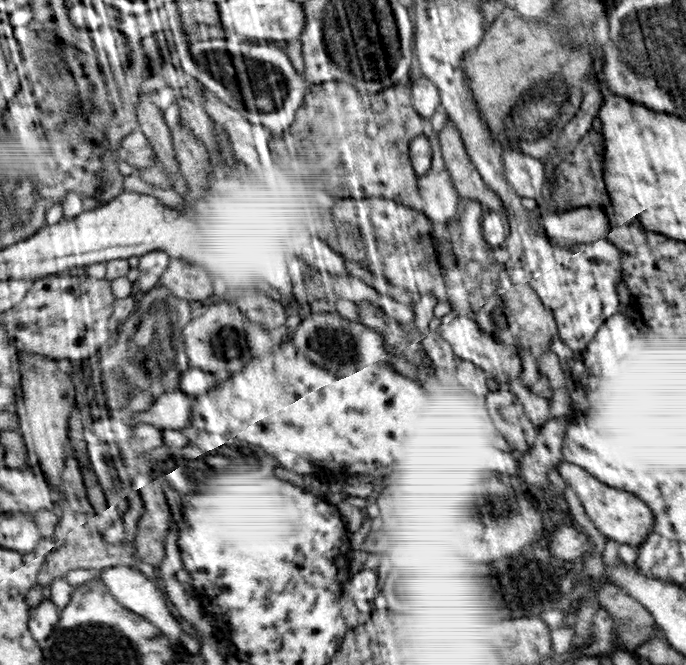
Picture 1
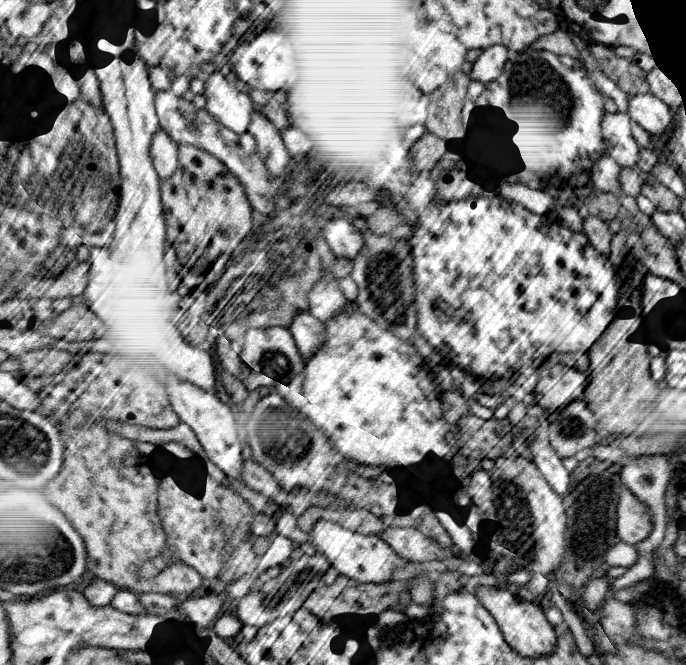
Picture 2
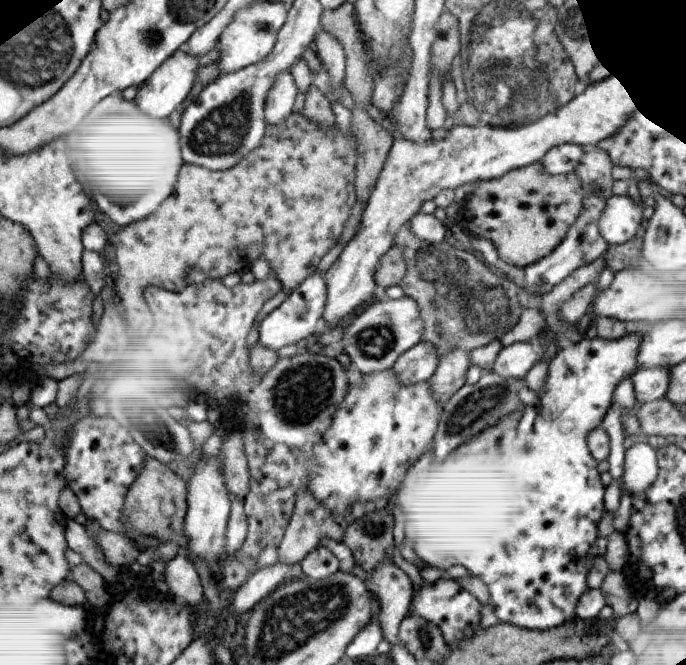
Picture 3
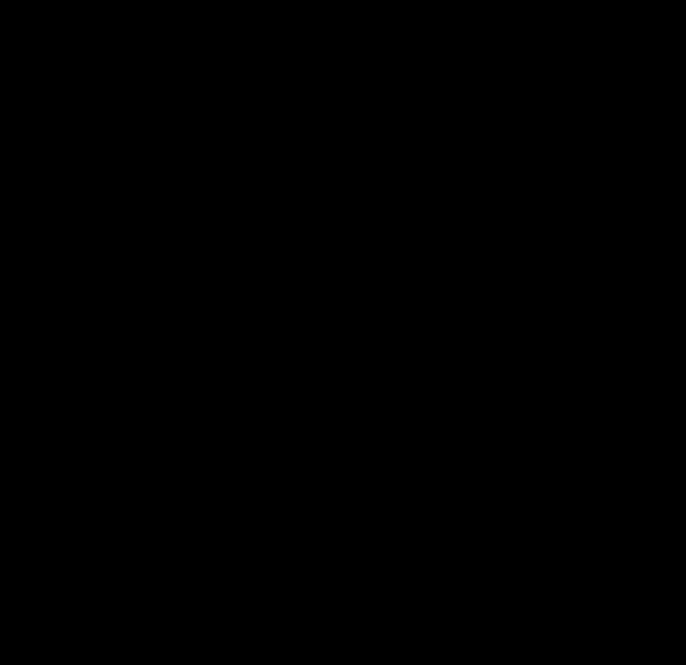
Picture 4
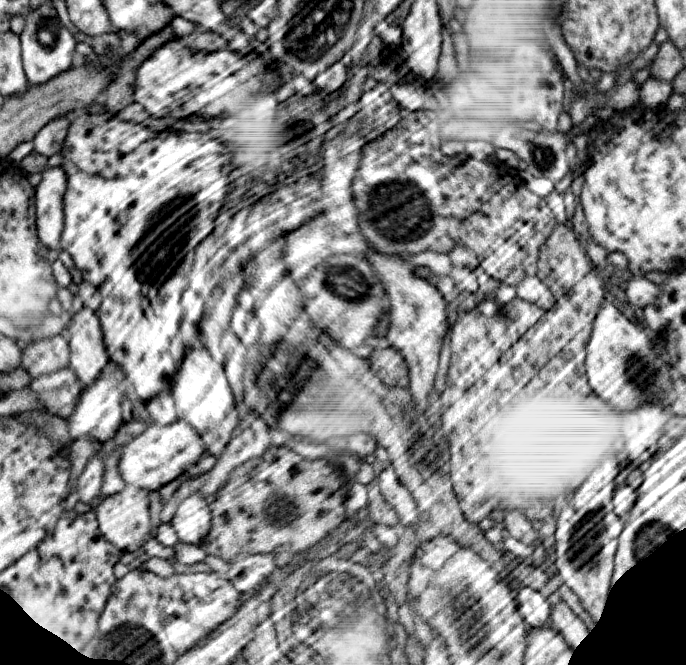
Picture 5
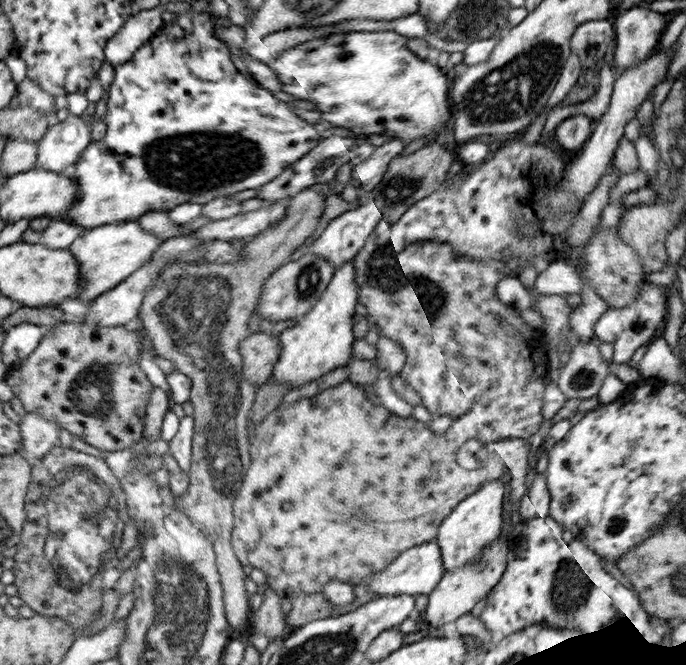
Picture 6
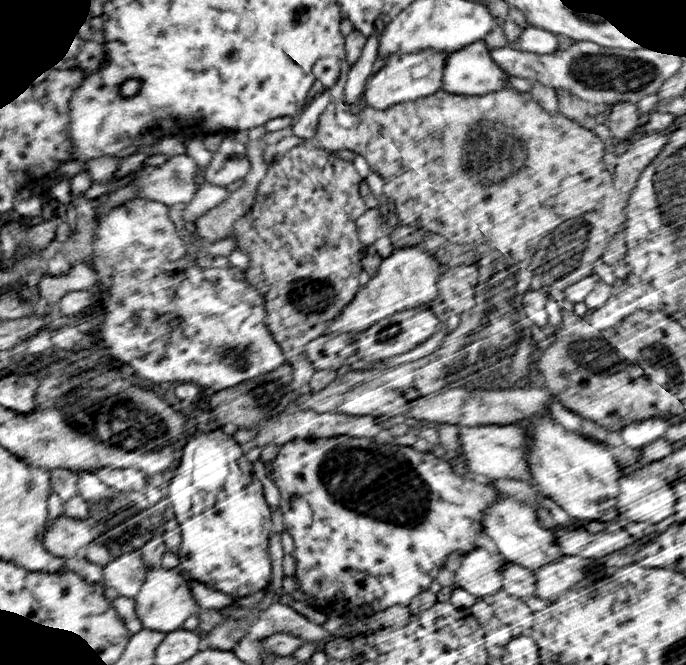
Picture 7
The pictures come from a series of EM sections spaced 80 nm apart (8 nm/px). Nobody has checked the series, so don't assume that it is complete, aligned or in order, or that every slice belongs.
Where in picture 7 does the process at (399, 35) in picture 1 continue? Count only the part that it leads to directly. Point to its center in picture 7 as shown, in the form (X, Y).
(407, 77)

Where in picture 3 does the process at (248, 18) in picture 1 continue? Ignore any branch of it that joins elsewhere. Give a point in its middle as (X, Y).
(160, 95)

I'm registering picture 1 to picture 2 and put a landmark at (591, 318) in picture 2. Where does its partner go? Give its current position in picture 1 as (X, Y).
(318, 640)

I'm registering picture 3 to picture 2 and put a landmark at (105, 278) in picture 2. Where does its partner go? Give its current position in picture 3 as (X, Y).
(422, 157)

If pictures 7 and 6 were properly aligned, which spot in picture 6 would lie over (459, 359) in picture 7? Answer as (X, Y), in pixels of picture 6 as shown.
(224, 293)

